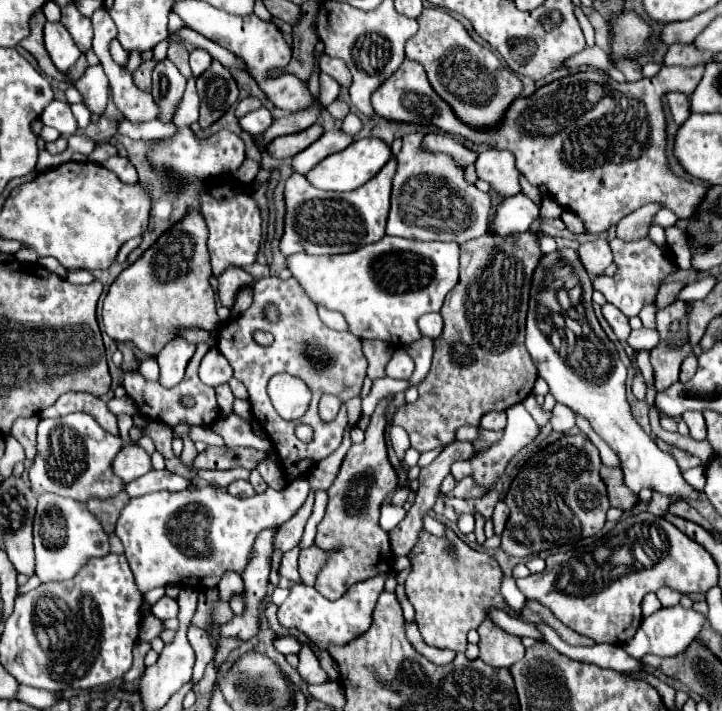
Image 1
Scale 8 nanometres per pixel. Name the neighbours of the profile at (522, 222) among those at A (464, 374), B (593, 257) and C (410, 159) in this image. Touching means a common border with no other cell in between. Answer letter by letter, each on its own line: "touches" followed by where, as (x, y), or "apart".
A: touches (507, 237)
B: apart
C: touches (490, 221)

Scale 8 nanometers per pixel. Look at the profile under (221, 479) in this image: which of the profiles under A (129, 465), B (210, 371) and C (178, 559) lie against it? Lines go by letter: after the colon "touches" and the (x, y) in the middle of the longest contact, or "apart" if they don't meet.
A: apart
B: apart
C: touches (216, 487)

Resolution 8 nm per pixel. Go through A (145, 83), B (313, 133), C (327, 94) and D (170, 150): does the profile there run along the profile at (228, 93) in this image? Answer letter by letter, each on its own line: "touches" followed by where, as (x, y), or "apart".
A: apart
B: apart
C: apart
D: touches (199, 98)

